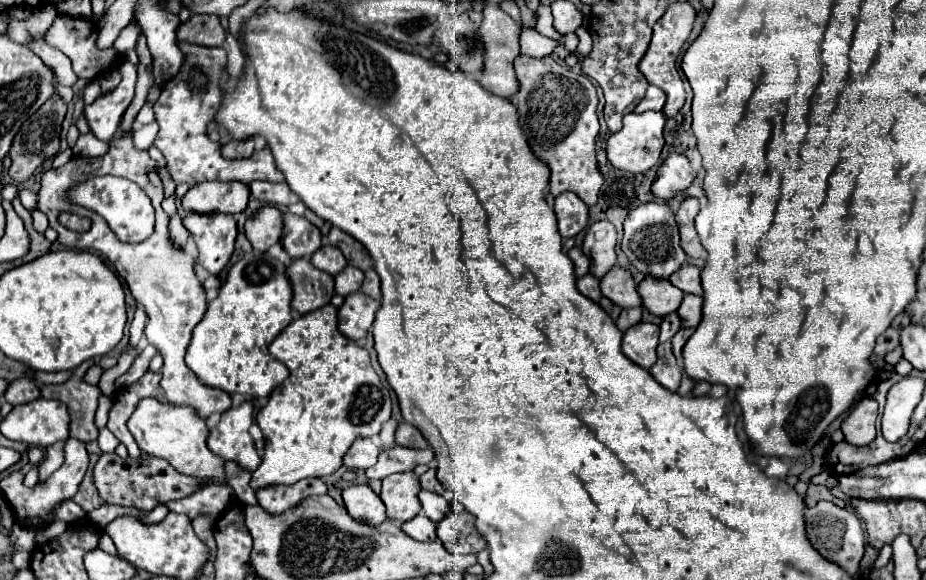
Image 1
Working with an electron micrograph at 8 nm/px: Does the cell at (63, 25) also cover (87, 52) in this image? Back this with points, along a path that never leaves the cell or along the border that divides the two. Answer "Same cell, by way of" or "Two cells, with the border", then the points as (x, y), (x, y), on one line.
Same cell, by way of (75, 49)

